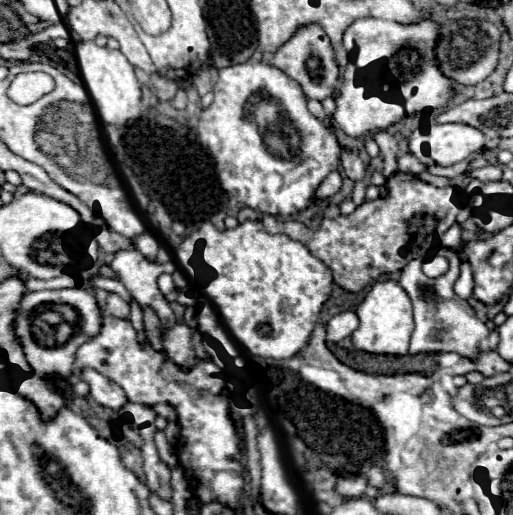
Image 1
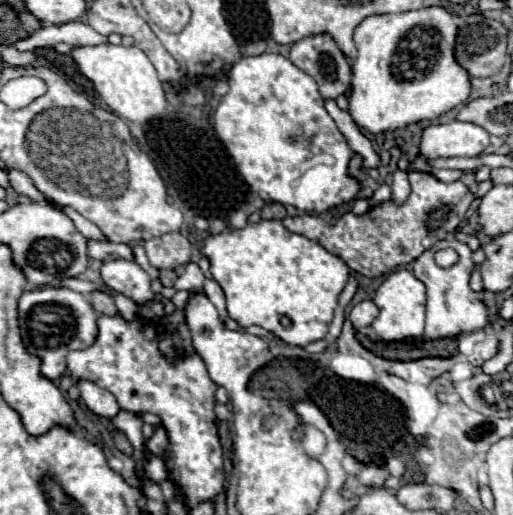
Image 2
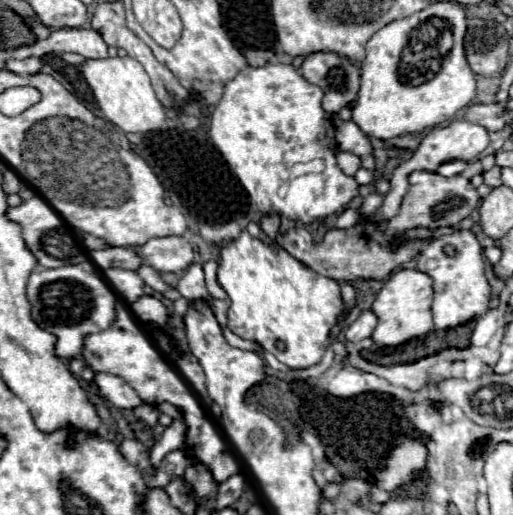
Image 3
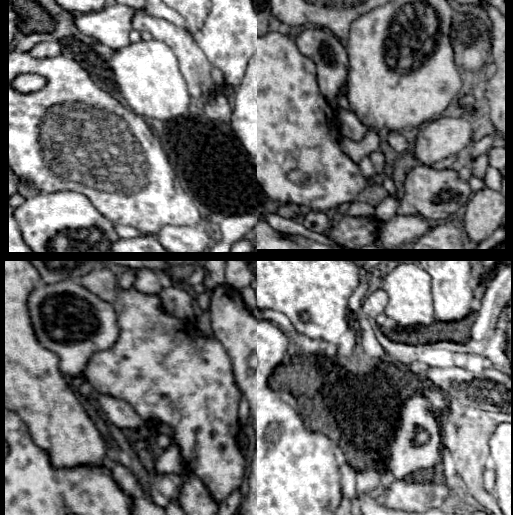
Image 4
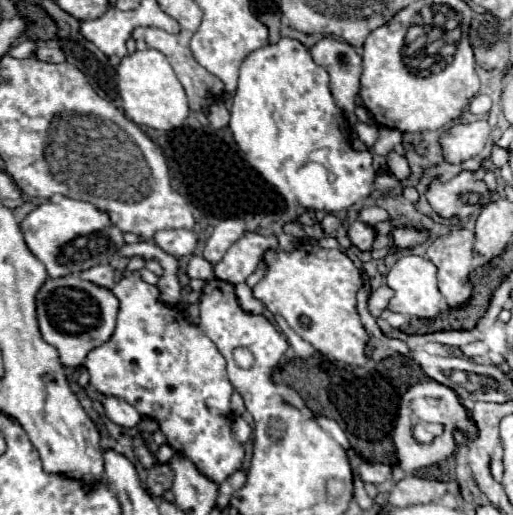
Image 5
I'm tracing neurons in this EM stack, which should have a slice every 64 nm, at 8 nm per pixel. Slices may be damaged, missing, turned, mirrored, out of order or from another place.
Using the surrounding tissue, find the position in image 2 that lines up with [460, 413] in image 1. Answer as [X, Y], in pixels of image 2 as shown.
[470, 408]

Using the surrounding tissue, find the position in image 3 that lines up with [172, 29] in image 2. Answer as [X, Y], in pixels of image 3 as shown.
[158, 41]

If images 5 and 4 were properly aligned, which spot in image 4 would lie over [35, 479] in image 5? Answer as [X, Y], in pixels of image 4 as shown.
[40, 481]

